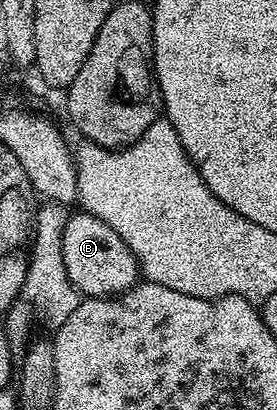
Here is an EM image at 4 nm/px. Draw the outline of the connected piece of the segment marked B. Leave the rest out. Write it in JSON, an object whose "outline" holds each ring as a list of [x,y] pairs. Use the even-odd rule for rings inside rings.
{"outline":[[[77,210],[64,222],[62,258],[70,282],[85,297],[119,296],[137,283],[141,275],[137,258],[126,242],[102,218],[92,212]]]}

